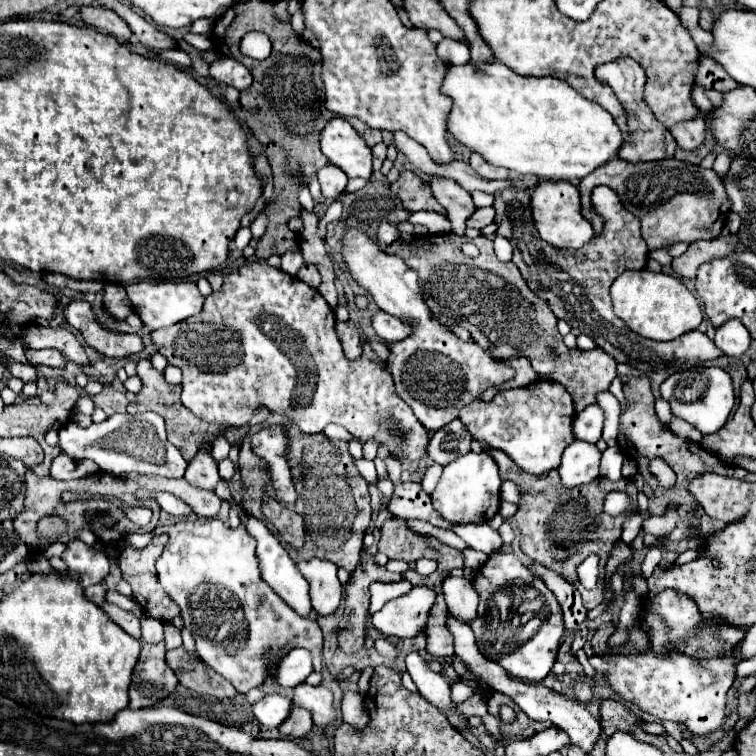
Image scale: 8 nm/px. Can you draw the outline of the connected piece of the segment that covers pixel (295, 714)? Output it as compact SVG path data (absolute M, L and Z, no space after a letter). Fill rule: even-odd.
M292 706L292 714L290 714L290 718L286 718L282 722L280 732L284 736L296 736L296 738L300 738L300 736L306 736L312 730L312 724L314 722L312 722L308 710L304 710L300 706Z

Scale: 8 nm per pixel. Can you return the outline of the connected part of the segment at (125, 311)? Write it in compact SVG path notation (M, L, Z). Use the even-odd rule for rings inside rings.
M106 284L104 288L104 308L116 316L116 318L126 318L132 312L132 304L128 302L126 290L120 284Z

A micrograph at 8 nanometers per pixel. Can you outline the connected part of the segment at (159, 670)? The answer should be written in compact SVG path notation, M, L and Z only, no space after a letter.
M164 642L142 646L142 654L130 682L130 708L156 706L176 690L178 678L168 668L164 654Z

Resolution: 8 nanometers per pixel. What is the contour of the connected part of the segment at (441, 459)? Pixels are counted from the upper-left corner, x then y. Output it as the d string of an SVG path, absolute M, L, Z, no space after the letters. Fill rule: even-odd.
M454 420L448 426L442 426L438 432L434 432L426 446L426 452L434 462L446 466L454 458L470 452L470 442L472 436L468 434L468 430L462 426L460 420Z

